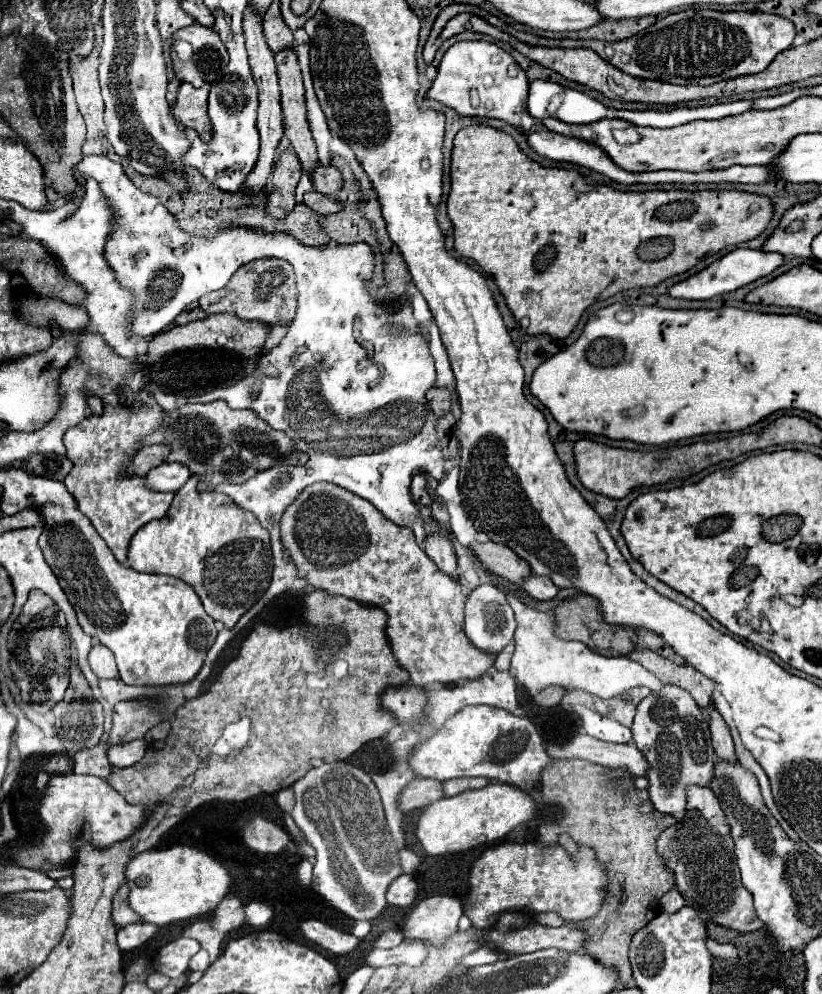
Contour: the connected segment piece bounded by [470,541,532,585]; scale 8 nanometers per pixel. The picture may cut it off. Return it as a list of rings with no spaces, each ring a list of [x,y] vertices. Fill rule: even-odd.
[[[494,541],[472,543],[470,549],[486,565],[488,571],[492,571],[494,575],[504,577],[506,581],[512,581],[516,585],[520,585],[532,573],[530,565],[524,559],[518,559],[518,555],[514,555],[514,551],[510,551],[508,547],[502,547]]]

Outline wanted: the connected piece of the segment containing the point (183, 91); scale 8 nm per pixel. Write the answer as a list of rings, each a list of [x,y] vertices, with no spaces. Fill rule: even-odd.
[[[182,83],[176,95],[176,103],[172,107],[172,113],[180,121],[180,125],[194,129],[202,141],[212,139],[208,119],[208,91],[210,85],[194,89],[190,83]]]

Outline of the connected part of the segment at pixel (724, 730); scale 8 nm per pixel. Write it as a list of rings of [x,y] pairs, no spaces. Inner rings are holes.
[[[710,705],[710,735],[712,735],[712,745],[714,751],[718,755],[720,761],[726,763],[736,763],[736,753],[734,753],[734,743],[730,737],[730,729],[726,727],[724,719],[718,717],[718,711],[714,709],[714,705]]]

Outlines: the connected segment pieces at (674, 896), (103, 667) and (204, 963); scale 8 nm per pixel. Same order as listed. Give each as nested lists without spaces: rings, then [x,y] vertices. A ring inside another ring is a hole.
[[[676,889],[668,891],[668,893],[660,899],[660,911],[664,911],[664,913],[676,913],[676,911],[682,909],[684,905],[686,905],[686,903],[684,903],[682,895],[680,895]]]
[[[96,643],[88,655],[92,671],[98,675],[98,679],[116,679],[118,677],[118,667],[114,663],[114,655],[110,649],[102,647]]]
[[[202,949],[202,951],[198,951],[198,953],[190,959],[188,969],[190,969],[190,971],[206,971],[208,965],[210,965],[210,961],[208,961],[208,953]]]

